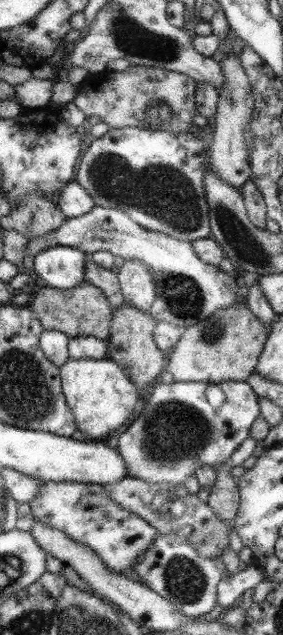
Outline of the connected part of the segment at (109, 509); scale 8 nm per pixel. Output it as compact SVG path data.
M38 480L36 496L29 502L34 523L40 522L62 530L72 542L94 550L103 565L114 574L133 568L137 557L150 548L159 531L136 514L117 505L106 486L81 482L52 482Z

